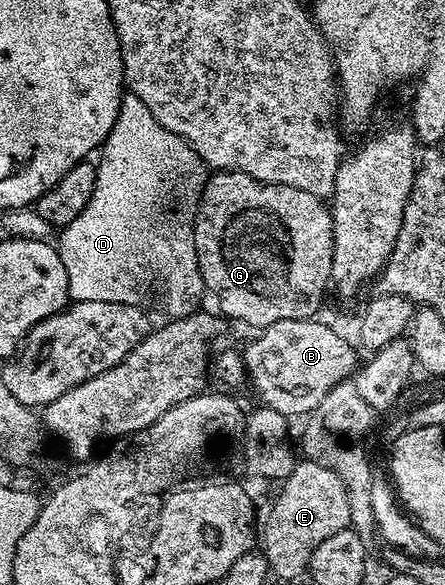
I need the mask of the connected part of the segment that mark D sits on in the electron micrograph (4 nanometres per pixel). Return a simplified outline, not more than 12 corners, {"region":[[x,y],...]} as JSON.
{"region":[[121,97],[57,236],[72,301],[200,311],[190,205],[209,169],[141,98]]}

